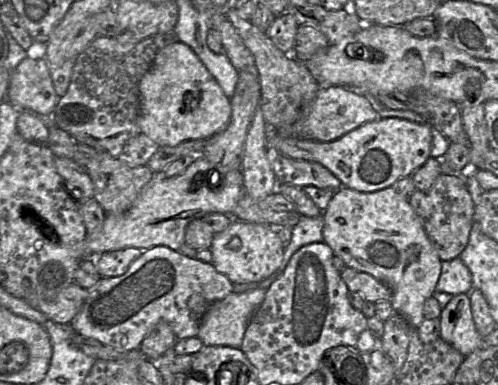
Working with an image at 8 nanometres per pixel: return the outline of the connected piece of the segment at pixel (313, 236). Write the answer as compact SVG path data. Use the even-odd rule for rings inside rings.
M323 212L315 217L301 215L298 223L292 228L291 239L284 250L281 265L288 264L291 256L301 246L323 241L323 226Z

